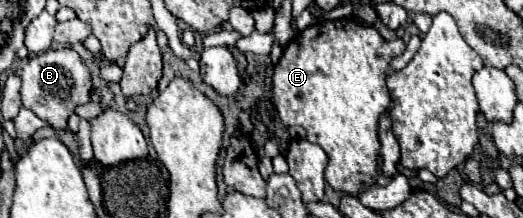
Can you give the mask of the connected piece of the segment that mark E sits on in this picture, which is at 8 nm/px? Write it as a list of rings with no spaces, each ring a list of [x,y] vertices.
[[[336,20],[318,22],[306,28],[298,38],[290,40],[284,48],[282,60],[274,68],[272,92],[278,116],[284,126],[302,126],[306,130],[306,140],[318,144],[330,158],[326,168],[326,182],[346,194],[362,194],[374,184],[380,168],[380,140],[378,140],[378,120],[380,114],[390,106],[390,90],[386,86],[386,76],[390,72],[390,60],[404,52],[404,40],[386,42],[376,28],[364,26],[358,20]]]

